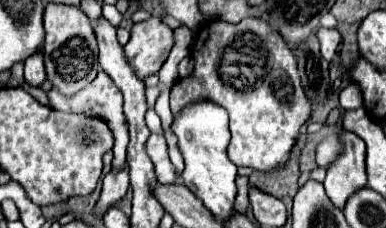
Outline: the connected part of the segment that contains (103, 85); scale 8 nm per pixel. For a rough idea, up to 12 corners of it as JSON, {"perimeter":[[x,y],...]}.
{"perimeter":[[99,72],[73,96],[49,92],[55,110],[101,118],[113,132],[115,168],[129,142],[123,94]]}

